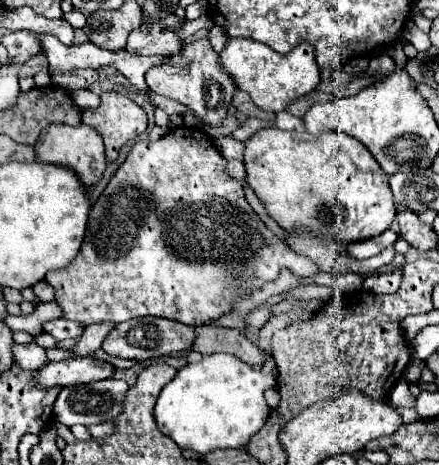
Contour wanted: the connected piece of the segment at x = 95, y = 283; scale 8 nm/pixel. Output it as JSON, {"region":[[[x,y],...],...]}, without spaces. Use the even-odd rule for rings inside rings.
{"region":[[[195,127],[171,129],[167,135],[163,135],[157,141],[137,141],[131,147],[125,163],[111,177],[109,185],[105,187],[101,197],[91,207],[85,239],[83,239],[83,245],[81,245],[81,251],[77,253],[77,257],[67,267],[51,271],[45,277],[47,283],[51,283],[55,287],[55,293],[57,293],[55,299],[63,309],[63,317],[79,321],[83,325],[93,325],[93,323],[115,323],[117,325],[117,323],[127,321],[131,317],[155,315],[155,317],[173,319],[173,321],[179,321],[179,323],[185,323],[185,325],[191,325],[191,327],[199,327],[199,325],[211,325],[213,321],[217,321],[219,317],[229,313],[231,305],[235,301],[243,299],[245,295],[253,293],[255,289],[261,289],[265,283],[275,281],[279,277],[281,269],[289,269],[293,275],[299,275],[299,277],[315,275],[319,269],[315,269],[315,263],[311,259],[305,259],[303,255],[299,255],[293,249],[289,249],[287,245],[283,245],[283,241],[279,237],[275,237],[273,231],[267,229],[267,225],[259,219],[259,215],[247,203],[241,181],[229,177],[227,171],[225,171],[225,165],[227,165],[227,159],[217,151],[211,137],[207,133],[203,133],[201,129],[195,129]]]}

